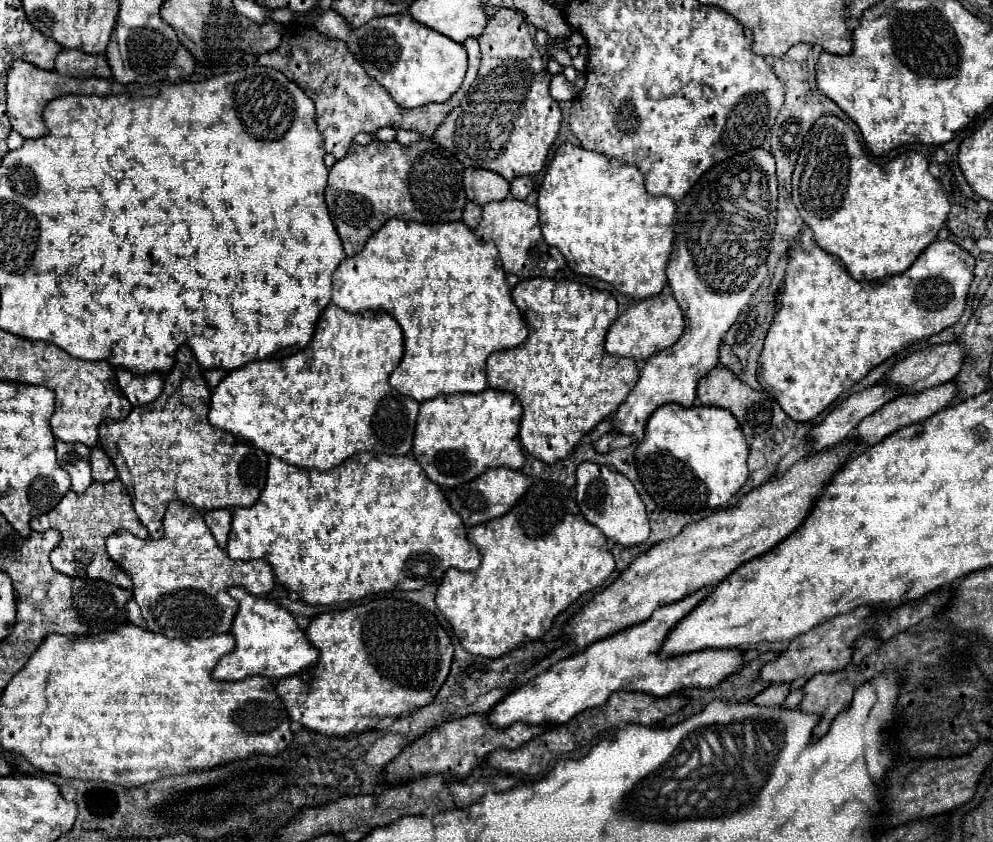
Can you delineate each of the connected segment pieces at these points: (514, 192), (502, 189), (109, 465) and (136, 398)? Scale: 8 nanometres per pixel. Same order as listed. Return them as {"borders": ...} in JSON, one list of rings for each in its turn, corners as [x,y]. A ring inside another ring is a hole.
{"borders":[[[[519,176],[511,182],[511,196],[517,198],[517,200],[525,200],[531,190],[533,190],[531,176]]],[[[467,168],[463,172],[463,188],[471,202],[487,204],[493,200],[503,200],[509,194],[509,182],[491,170]]],[[[99,446],[91,448],[91,476],[95,482],[109,482],[109,480],[117,478],[113,462]]],[[[115,368],[117,382],[133,406],[153,402],[163,388],[163,376],[159,372],[147,374],[133,374],[127,368]]]]}

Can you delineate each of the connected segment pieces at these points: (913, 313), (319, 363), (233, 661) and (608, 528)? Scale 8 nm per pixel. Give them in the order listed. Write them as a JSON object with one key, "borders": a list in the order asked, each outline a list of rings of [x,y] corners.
{"borders":[[[[805,228],[789,256],[779,292],[781,306],[773,316],[765,346],[759,356],[759,384],[779,402],[789,418],[797,422],[813,420],[847,388],[857,384],[871,368],[895,356],[905,346],[927,340],[933,334],[953,326],[965,308],[965,298],[973,280],[973,268],[975,260],[967,250],[951,240],[935,240],[921,252],[907,272],[893,274],[889,278],[885,276],[883,280],[875,282],[857,282],[847,274],[839,258],[817,246],[813,232]]],[[[329,304],[317,326],[311,342],[297,354],[285,360],[257,360],[243,368],[231,370],[213,390],[209,402],[209,424],[227,430],[305,470],[327,472],[353,454],[393,454],[411,452],[419,402],[401,396],[387,382],[387,376],[397,368],[403,356],[403,332],[399,324],[385,312],[349,314],[335,304]]],[[[241,586],[229,588],[229,594],[239,602],[237,614],[231,624],[235,648],[233,652],[225,654],[215,666],[215,680],[243,680],[255,674],[279,680],[317,664],[317,650],[313,650],[313,646],[307,644],[303,630],[295,624],[293,616],[285,608],[277,606],[273,600],[267,600],[265,596],[253,596]]],[[[581,462],[577,466],[575,492],[577,492],[579,510],[583,512],[583,516],[593,526],[597,526],[609,540],[623,544],[623,546],[635,546],[635,544],[641,544],[643,540],[647,540],[649,522],[647,522],[645,506],[643,506],[637,490],[633,488],[633,484],[623,474],[619,474],[607,466],[601,466],[601,464]]]]}

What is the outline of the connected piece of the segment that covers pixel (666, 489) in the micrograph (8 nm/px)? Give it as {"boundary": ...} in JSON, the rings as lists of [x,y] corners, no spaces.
{"boundary":[[[665,404],[655,410],[647,420],[645,436],[641,442],[637,442],[635,448],[635,468],[645,490],[657,504],[673,512],[697,512],[701,508],[725,506],[733,498],[733,494],[749,478],[747,454],[749,448],[743,430],[729,410],[713,406],[685,408],[677,404]]]}

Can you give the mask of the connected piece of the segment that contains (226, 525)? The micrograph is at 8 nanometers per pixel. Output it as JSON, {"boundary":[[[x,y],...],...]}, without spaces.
{"boundary":[[[209,510],[203,514],[213,538],[217,540],[219,548],[227,546],[227,536],[231,530],[231,510]]]}

